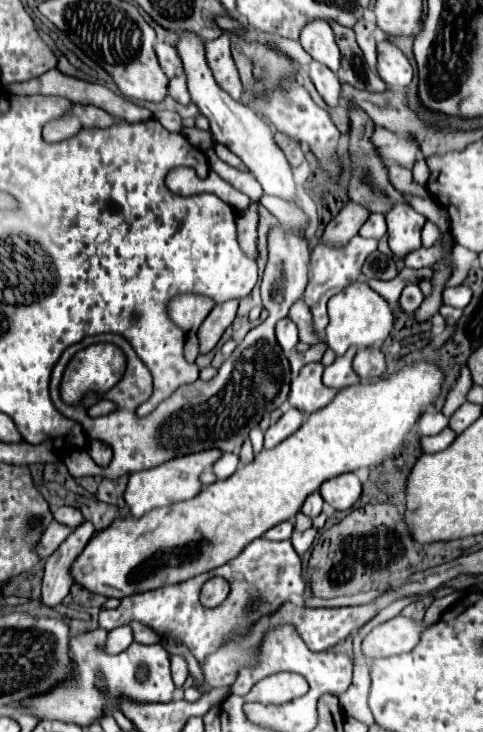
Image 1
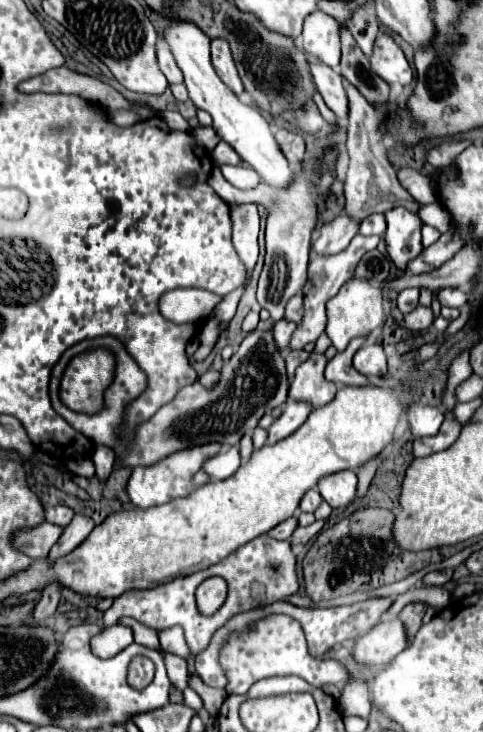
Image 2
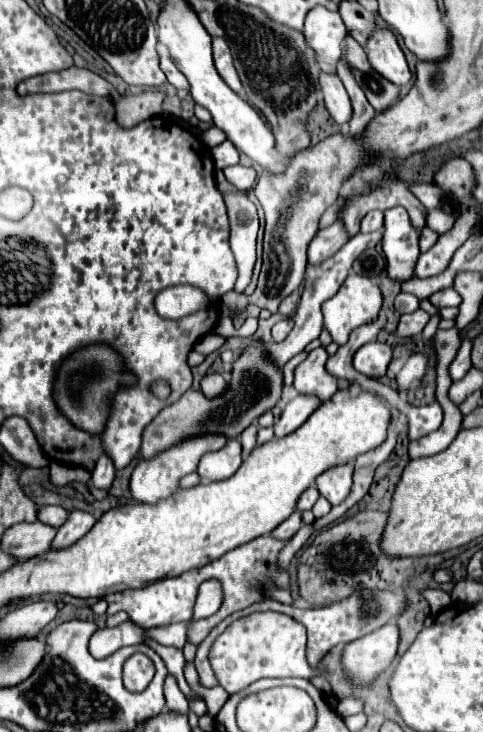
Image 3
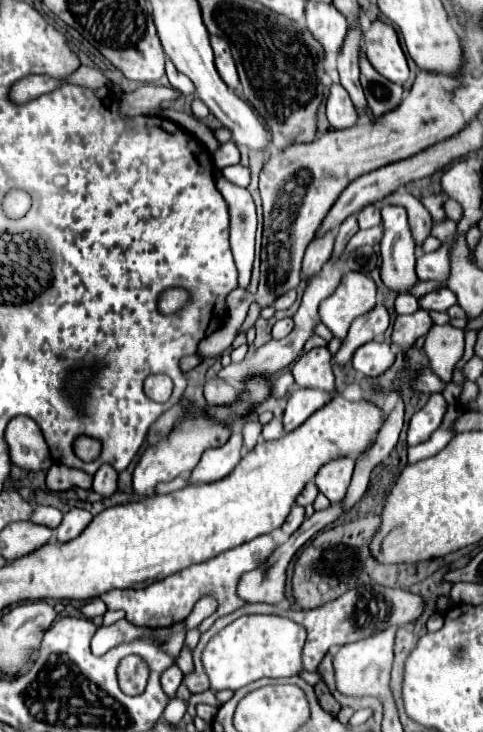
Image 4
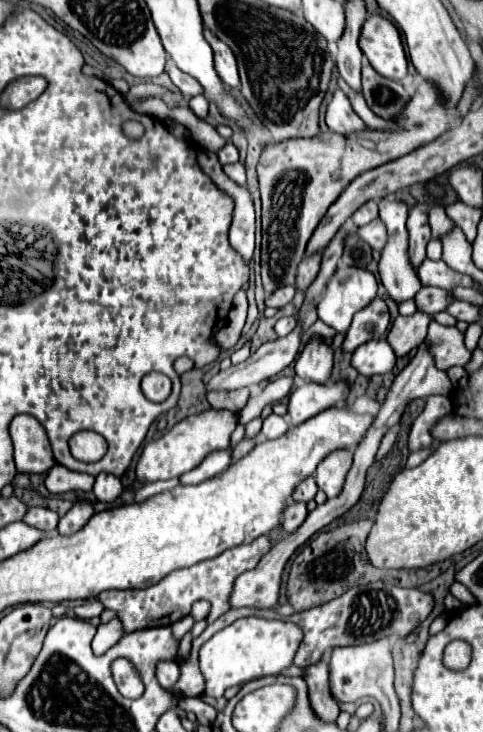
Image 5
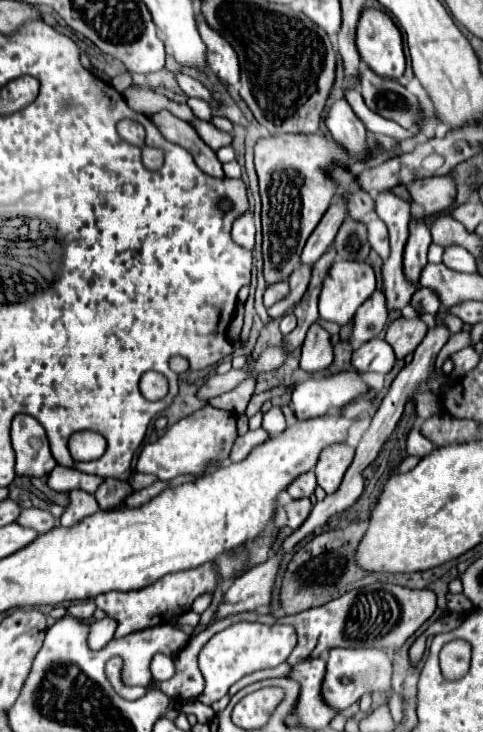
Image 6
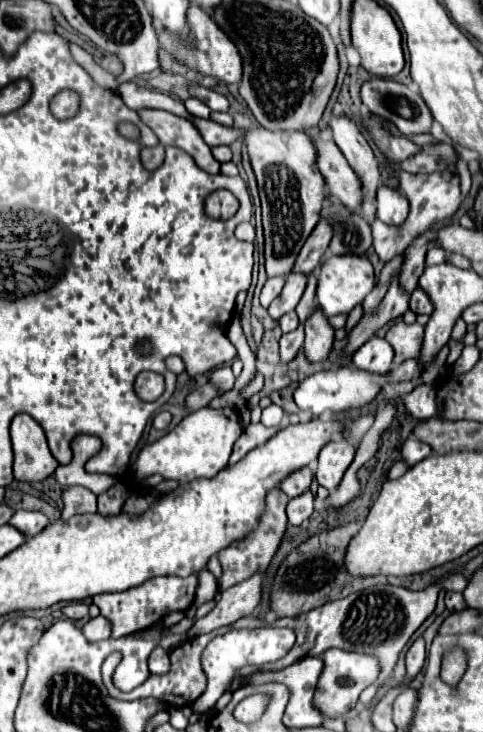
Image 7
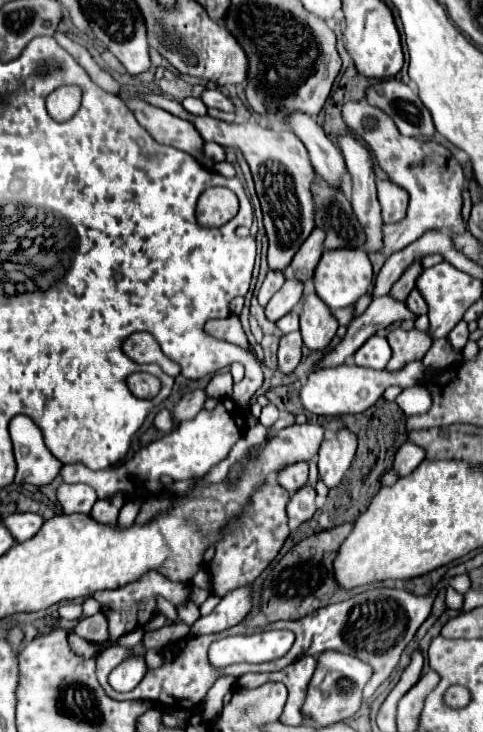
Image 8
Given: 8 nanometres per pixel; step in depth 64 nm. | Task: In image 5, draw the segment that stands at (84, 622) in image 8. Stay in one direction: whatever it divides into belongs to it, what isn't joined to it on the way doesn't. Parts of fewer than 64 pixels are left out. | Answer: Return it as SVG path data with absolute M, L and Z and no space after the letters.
M114 618L112 622L108 624L100 624L98 626L98 632L92 640L92 650L96 656L104 654L108 648L112 648L120 638L124 636L124 628L122 628L122 622L118 618Z

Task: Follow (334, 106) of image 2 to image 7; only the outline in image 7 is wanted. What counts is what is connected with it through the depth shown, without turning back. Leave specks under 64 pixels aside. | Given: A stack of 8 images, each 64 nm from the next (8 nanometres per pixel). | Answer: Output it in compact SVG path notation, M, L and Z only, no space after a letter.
M334 114L330 120L330 130L334 134L334 142L340 148L340 152L346 156L348 164L356 170L356 174L362 180L364 194L368 196L368 204L364 204L364 216L368 222L376 216L376 190L380 186L380 168L374 160L374 152L368 144L368 140L362 134L362 128L356 120L352 120L346 114Z

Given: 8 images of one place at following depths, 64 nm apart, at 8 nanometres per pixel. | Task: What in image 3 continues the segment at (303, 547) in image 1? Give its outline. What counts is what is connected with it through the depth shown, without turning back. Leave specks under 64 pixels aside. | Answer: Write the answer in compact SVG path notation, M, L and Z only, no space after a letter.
M392 410L392 424L390 424L390 430L388 430L388 440L384 444L380 444L378 448L362 454L356 458L356 478L354 478L354 490L352 490L352 496L348 500L344 500L342 504L334 506L332 512L328 516L322 516L314 522L314 530L322 530L326 528L328 524L334 522L334 518L340 518L346 514L346 510L350 506L354 506L366 492L368 492L368 486L372 482L372 476L374 476L374 470L390 456L390 452L394 450L394 444L396 444L396 418L398 418L398 410Z

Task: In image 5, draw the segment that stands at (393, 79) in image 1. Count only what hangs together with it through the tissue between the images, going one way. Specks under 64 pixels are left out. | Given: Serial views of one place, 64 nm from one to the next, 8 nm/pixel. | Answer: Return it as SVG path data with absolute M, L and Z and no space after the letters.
M370 16L360 34L360 48L380 76L400 82L408 74L400 32L390 20L382 16Z

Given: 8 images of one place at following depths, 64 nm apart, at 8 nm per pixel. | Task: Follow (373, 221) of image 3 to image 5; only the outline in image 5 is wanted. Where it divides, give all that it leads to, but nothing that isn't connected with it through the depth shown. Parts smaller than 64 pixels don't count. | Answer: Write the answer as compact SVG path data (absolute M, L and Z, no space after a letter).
M372 200L372 202L364 204L364 206L352 216L352 222L354 222L356 226L364 226L364 224L370 224L372 220L376 220L376 218L378 218L378 204Z

